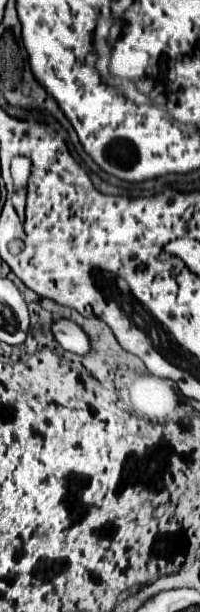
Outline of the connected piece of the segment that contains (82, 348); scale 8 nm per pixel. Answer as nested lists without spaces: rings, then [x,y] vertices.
[[[58,319],[52,323],[50,327],[54,339],[66,349],[66,351],[72,351],[72,353],[78,353],[78,355],[86,355],[90,351],[90,341],[86,337],[86,333],[74,323],[74,321],[68,321],[68,319]]]

